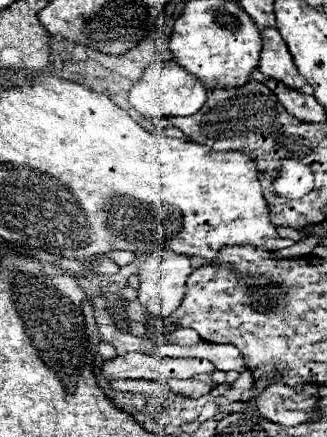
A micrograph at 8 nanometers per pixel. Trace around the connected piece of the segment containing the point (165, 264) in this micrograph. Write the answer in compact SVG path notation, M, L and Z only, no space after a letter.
M153 252L149 256L145 256L145 260L139 264L139 278L141 278L141 286L139 286L139 302L143 306L143 310L151 316L167 316L173 314L173 310L177 310L177 306L183 300L185 294L185 280L191 274L191 260L187 256L175 254L175 252Z

